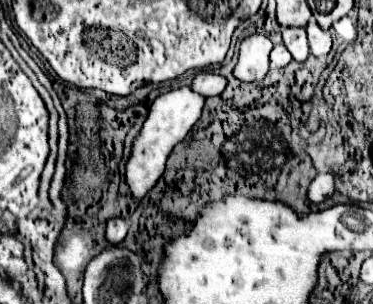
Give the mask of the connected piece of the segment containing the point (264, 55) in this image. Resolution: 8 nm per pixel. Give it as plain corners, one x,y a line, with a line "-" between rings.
252,33
240,43
240,57
234,75
242,81
262,81
268,73
268,55
272,41
264,33

